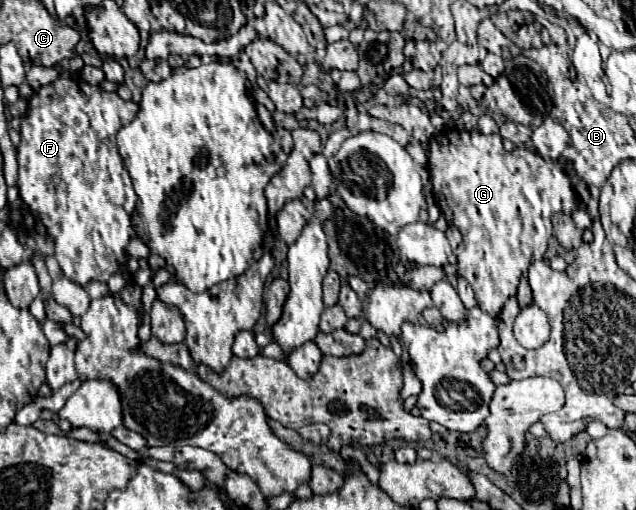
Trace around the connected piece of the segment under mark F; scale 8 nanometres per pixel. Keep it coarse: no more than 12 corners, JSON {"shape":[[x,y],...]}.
{"shape":[[73,71],[21,117],[19,195],[67,279],[127,263],[139,107]]}

